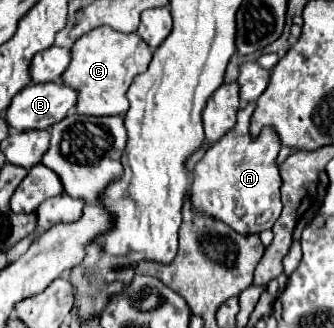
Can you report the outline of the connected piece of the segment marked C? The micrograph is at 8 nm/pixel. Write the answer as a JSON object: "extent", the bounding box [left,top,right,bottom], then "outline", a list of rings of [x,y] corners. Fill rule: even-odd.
{"extent":[63,26,151,116],"outline":[[[101,26],[73,44],[73,58],[69,68],[63,72],[63,82],[79,92],[79,102],[75,110],[87,116],[125,116],[129,102],[125,92],[129,90],[133,78],[147,70],[151,62],[151,50],[139,34],[123,34],[111,26]]]}

